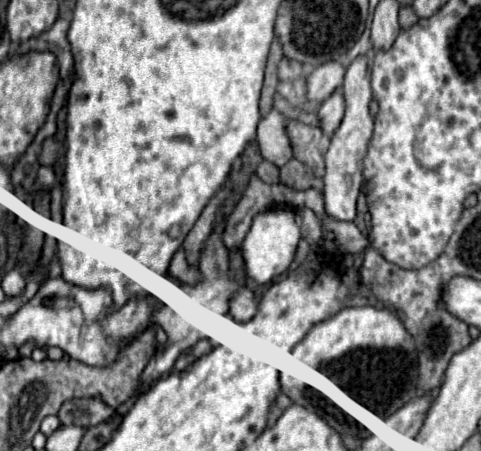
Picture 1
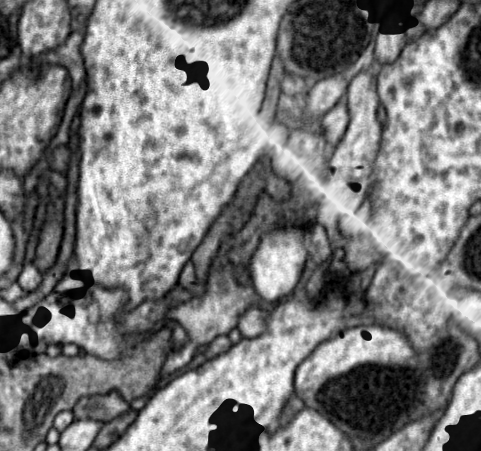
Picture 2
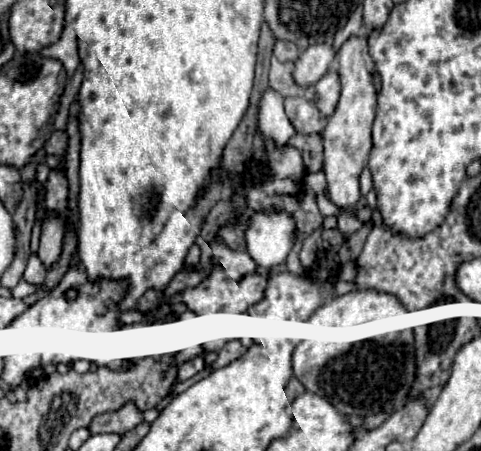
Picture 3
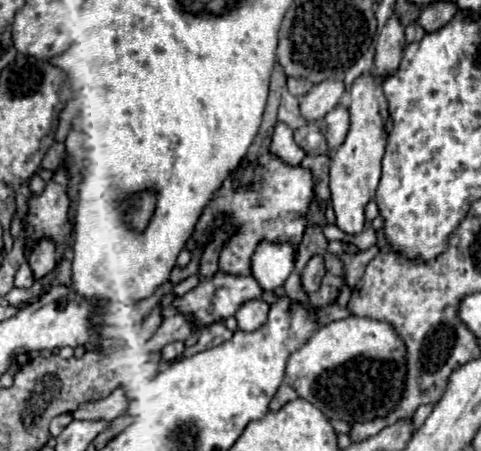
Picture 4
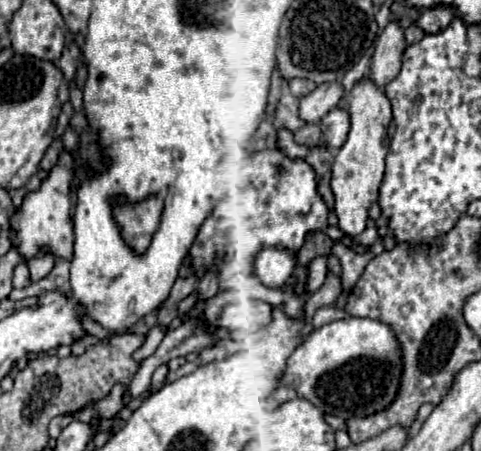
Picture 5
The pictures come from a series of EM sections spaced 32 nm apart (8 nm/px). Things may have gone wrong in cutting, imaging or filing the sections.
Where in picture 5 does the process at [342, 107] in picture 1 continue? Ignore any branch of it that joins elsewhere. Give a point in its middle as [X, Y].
[336, 126]

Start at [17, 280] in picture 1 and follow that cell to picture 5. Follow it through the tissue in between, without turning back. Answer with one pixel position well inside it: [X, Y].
[21, 274]

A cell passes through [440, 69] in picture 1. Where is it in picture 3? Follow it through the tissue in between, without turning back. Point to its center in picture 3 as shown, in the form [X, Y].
[451, 59]

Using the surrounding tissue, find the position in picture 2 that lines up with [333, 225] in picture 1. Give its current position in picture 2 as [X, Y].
[344, 241]

